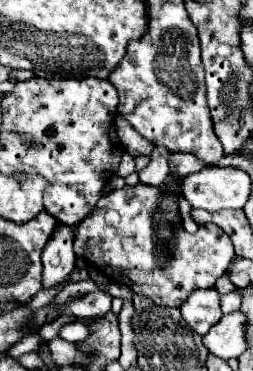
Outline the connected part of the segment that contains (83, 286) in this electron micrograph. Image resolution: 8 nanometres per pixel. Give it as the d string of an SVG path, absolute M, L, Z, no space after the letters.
M80 280L80 282L74 282L74 284L68 284L62 292L58 292L58 296L52 300L52 302L64 302L66 298L76 298L76 296L82 296L82 294L88 294L92 290L96 290L98 286L94 284L94 280Z

